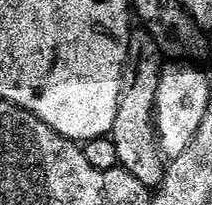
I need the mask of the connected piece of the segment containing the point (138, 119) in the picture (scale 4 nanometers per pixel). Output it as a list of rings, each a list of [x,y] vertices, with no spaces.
[[[142,29],[132,30],[127,60],[123,63],[117,121],[113,121],[109,138],[113,141],[113,145],[117,145],[119,166],[133,173],[133,177],[137,177],[137,181],[141,181],[141,185],[145,185],[148,189],[159,188],[167,172],[165,156],[157,146],[155,125],[155,94],[161,85],[164,66],[163,51],[157,45],[157,41],[153,41],[150,33]]]

